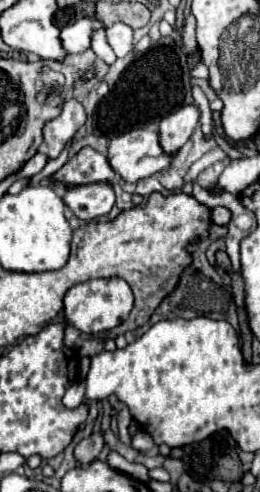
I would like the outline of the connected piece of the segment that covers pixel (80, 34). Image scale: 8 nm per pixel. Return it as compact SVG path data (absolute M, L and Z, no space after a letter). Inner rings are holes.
M91 16L91 18L83 18L77 20L75 24L69 24L61 29L59 40L63 42L63 50L67 52L85 52L89 48L89 38L91 32L97 30L101 24Z

